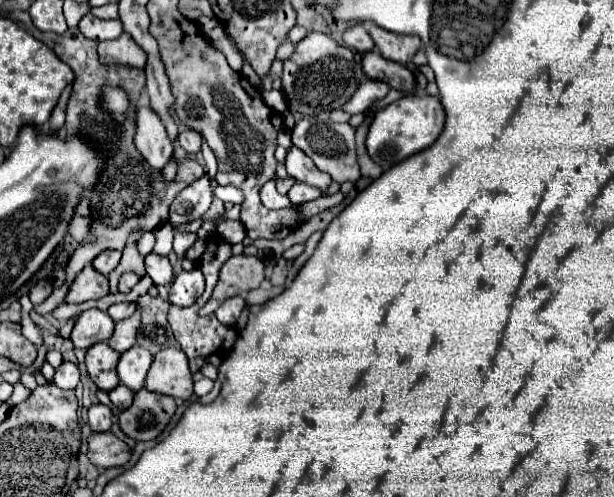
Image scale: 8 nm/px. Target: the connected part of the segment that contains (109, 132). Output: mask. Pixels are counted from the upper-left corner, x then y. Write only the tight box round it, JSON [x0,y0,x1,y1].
[28,28,206,314]

